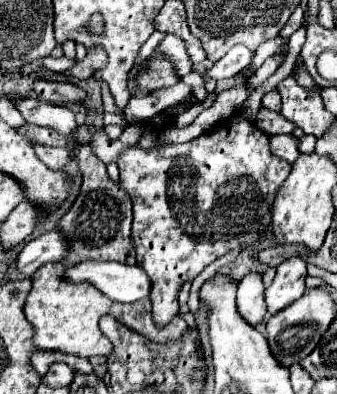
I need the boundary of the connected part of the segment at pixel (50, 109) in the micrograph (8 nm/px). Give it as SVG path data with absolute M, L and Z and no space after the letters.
M28 97L24 101L20 101L18 111L22 113L22 117L28 123L34 125L46 125L56 129L60 135L74 139L74 133L78 129L76 121L74 121L74 113L70 109L66 109L64 105L56 105L56 103L46 103L42 99L36 97Z

